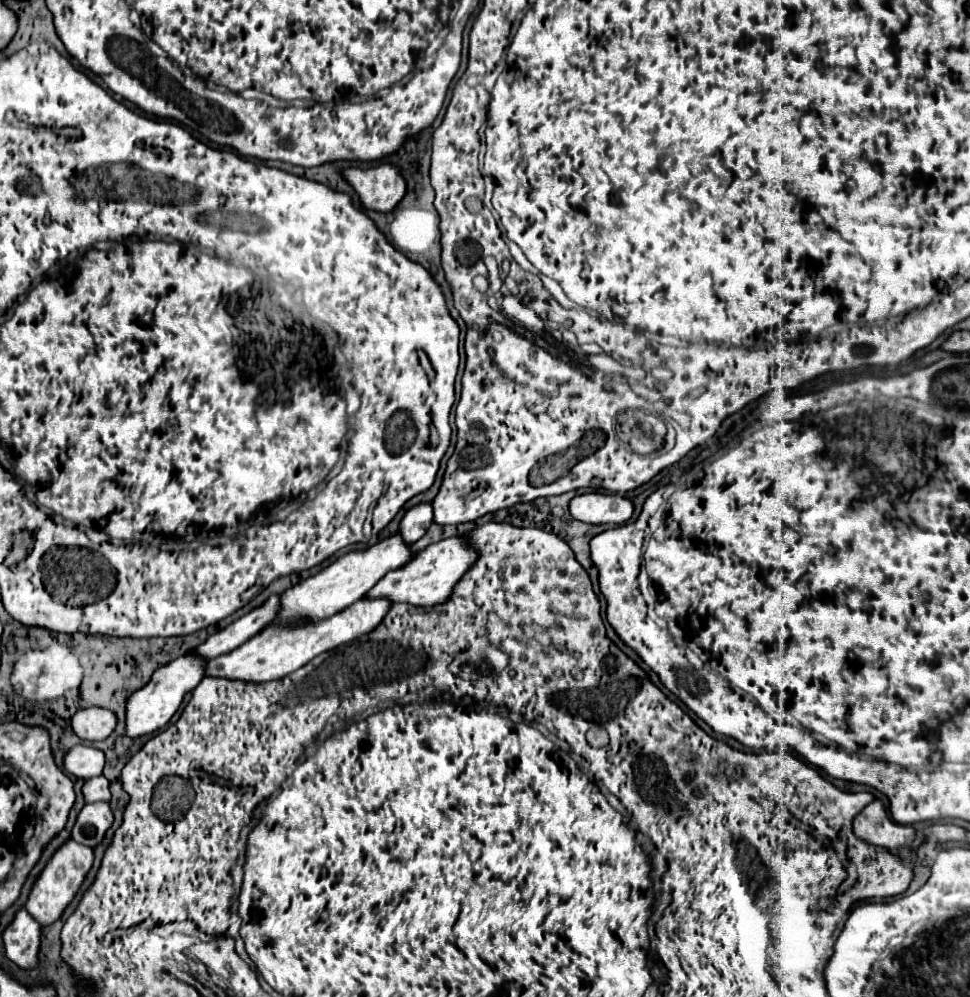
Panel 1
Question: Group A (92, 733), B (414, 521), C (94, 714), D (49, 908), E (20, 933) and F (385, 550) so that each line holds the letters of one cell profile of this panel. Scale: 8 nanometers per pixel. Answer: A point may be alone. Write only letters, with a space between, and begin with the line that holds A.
A C
B
D
E
F

